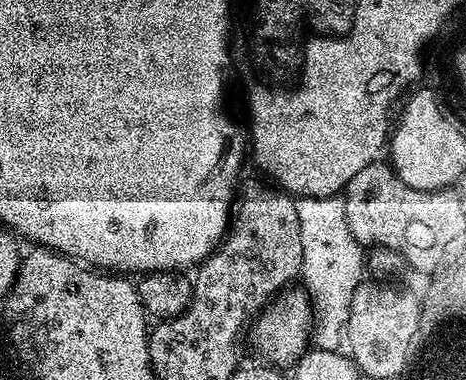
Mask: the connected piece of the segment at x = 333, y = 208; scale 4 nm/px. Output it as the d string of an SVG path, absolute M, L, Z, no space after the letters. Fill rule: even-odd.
M297 197L294 198L294 208L297 216L297 237L303 243L303 281L311 294L313 307L313 323L311 326L311 341L319 349L342 348L349 332L349 318L353 316L353 299L357 289L367 277L367 253L349 225L344 200L335 197Z

